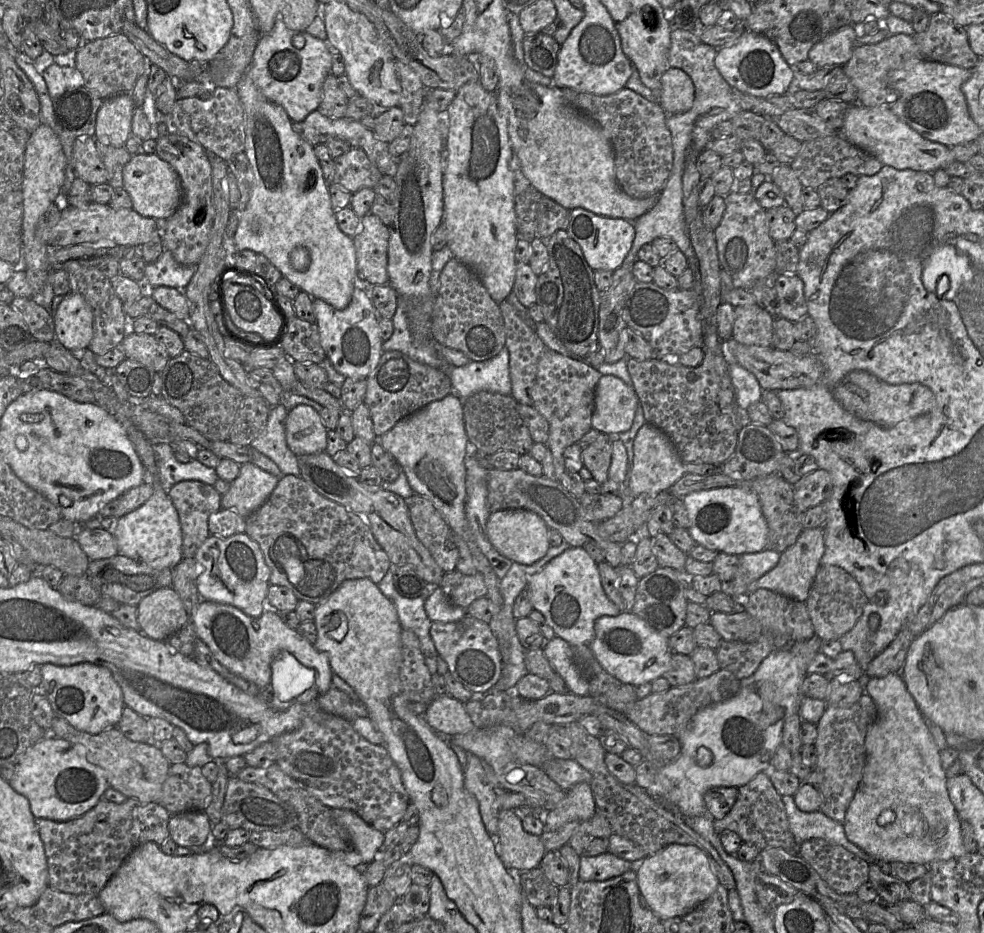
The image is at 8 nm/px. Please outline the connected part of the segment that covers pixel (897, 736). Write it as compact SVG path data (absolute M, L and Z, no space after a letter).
M863 673L861 682L864 685L866 692L873 698L877 706L878 716L868 731L865 739L866 764L863 770L862 780L847 809L843 823L845 834L848 840L866 852L876 862L883 861L889 864L892 862L907 862L929 865L931 862L936 860L950 860L966 855L967 851L964 847L963 839L961 836L960 819L954 809L952 802L949 799L947 791L947 776L946 772L942 768L939 749L933 736L930 733L927 720L922 715L915 699L908 691L901 674L890 673L881 678L868 678Z

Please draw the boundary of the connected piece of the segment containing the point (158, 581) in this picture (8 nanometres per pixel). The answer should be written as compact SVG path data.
M120 554L107 559L90 561L87 575L102 596L127 605L137 606L145 596L154 591L172 587L172 569L153 569Z

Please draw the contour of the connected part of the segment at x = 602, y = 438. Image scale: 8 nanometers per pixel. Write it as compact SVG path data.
M601 433L595 442L582 449L583 465L595 481L602 484L609 479L613 438Z

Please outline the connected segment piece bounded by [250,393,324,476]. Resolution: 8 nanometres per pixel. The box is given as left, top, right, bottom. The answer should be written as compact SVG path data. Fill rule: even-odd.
M292 393L288 398L284 398L279 405L270 406L271 410L265 429L250 445L274 461L283 475L301 476L298 457L288 447L285 434L287 414L289 410L299 404L309 405L319 414L324 408L310 398Z

